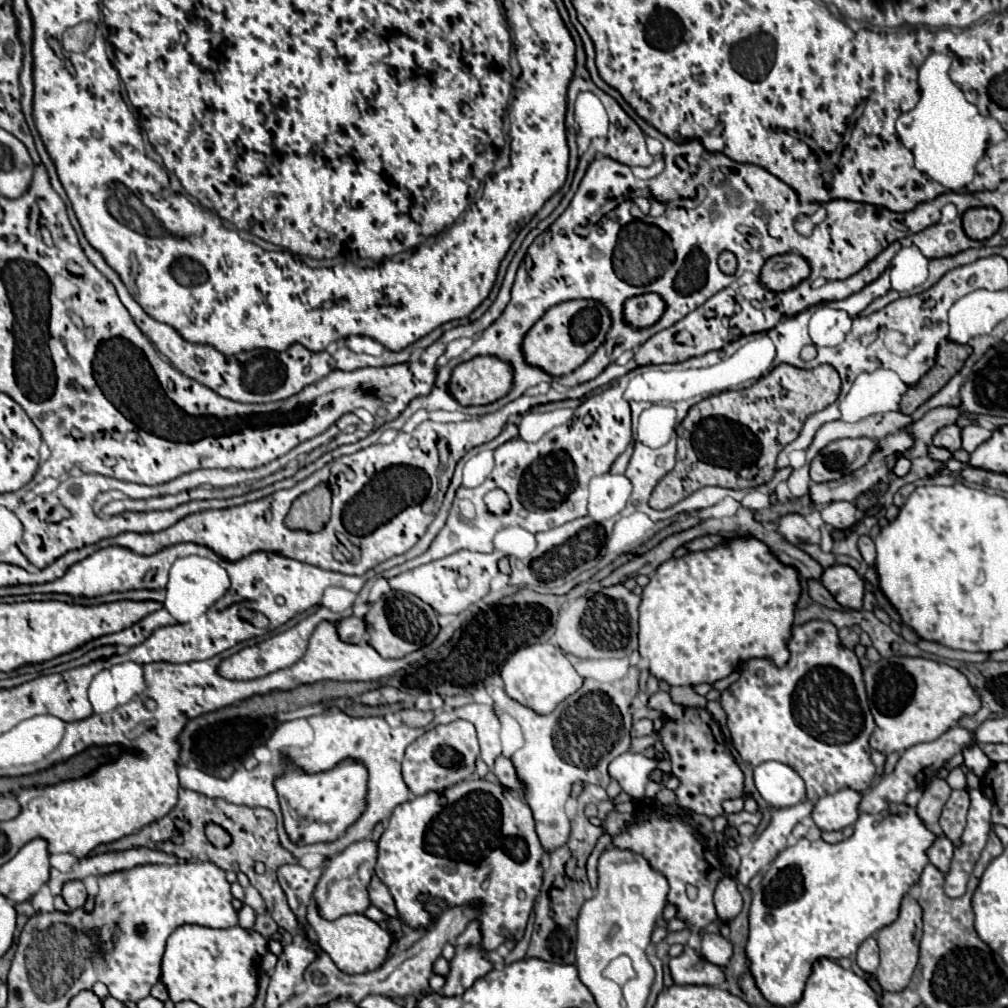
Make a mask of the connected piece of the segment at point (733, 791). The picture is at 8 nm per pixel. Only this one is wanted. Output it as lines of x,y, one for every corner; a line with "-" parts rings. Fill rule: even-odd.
664,690
652,694
648,706
664,714
664,728
658,736
670,754
672,774
680,778
680,786
676,790
678,804
694,814
704,814
708,818
722,816
724,800
744,796
744,774
724,746
724,736
716,720
704,708
676,706

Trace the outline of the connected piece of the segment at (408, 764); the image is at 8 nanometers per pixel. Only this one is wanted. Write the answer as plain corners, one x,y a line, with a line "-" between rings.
454,720
444,726
436,726
426,732
422,738
414,740
404,754
402,776
410,792
426,794
430,790
444,790
446,786
454,786
462,780
476,778
474,762
478,758
478,738
474,726
466,720

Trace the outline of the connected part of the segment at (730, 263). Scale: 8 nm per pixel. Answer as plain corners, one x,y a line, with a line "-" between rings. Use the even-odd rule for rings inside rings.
722,252
718,258
718,266
724,274
734,274
736,272
736,256
732,252

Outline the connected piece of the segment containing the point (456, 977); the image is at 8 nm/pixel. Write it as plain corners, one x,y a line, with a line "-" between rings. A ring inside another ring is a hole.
474,920
456,940
456,956
450,962
450,974
446,978
446,986
442,988
444,996
460,996
464,994
482,974
488,974
494,964
484,958
484,952
478,948
480,944
480,922

